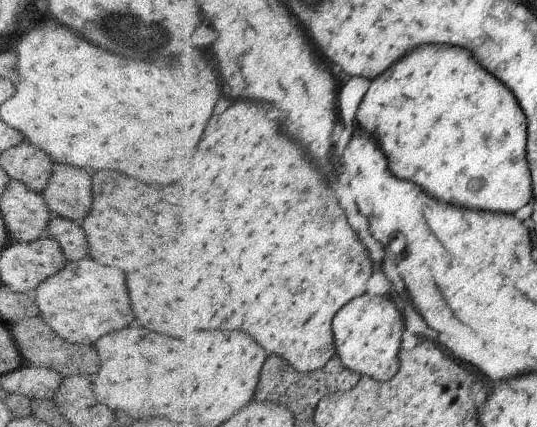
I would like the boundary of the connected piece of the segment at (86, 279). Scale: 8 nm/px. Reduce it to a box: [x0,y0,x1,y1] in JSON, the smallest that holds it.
[33,259,134,344]

